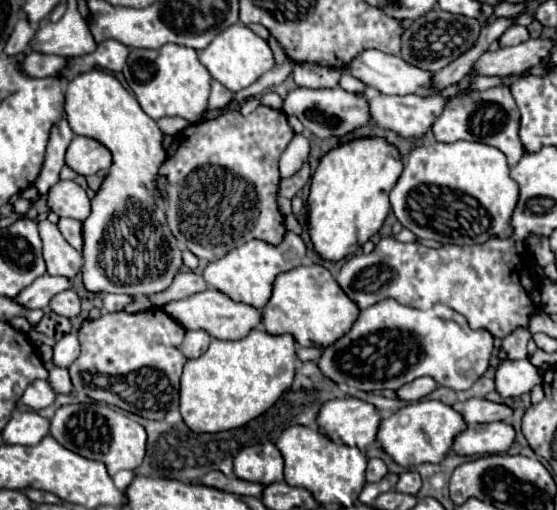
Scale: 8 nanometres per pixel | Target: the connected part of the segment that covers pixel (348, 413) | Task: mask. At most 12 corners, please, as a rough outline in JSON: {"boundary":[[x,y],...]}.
{"boundary":[[355,397],[323,403],[315,419],[333,443],[375,443],[381,417]]}

